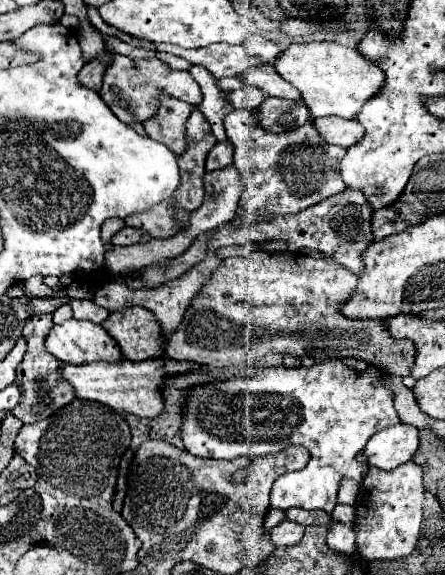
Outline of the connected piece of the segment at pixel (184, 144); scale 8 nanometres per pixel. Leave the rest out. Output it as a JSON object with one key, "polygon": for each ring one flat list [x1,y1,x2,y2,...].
{"polygon":[[161,95,157,113,143,123,147,135,163,145,167,145,175,155,183,155,189,147,185,123,193,111,193,105,173,99,169,95]]}

